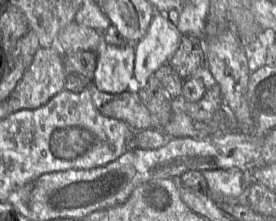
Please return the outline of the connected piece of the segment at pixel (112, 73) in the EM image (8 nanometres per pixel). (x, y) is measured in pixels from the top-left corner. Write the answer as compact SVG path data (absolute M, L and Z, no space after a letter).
M101 38L92 84L102 92L122 93L133 86L135 43L124 46L106 44Z

